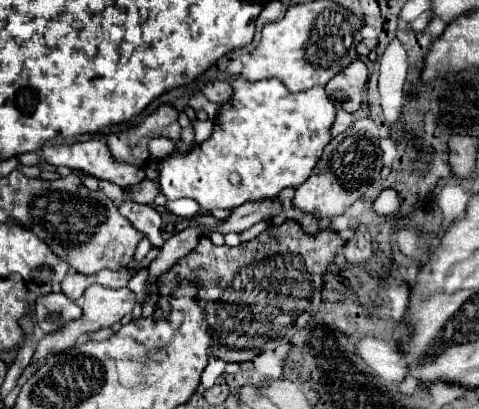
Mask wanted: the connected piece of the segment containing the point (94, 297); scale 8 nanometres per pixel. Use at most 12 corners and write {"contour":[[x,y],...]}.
{"contour":[[89,286],[79,302],[83,318],[45,336],[35,360],[65,350],[91,330],[131,314],[125,288]]}

